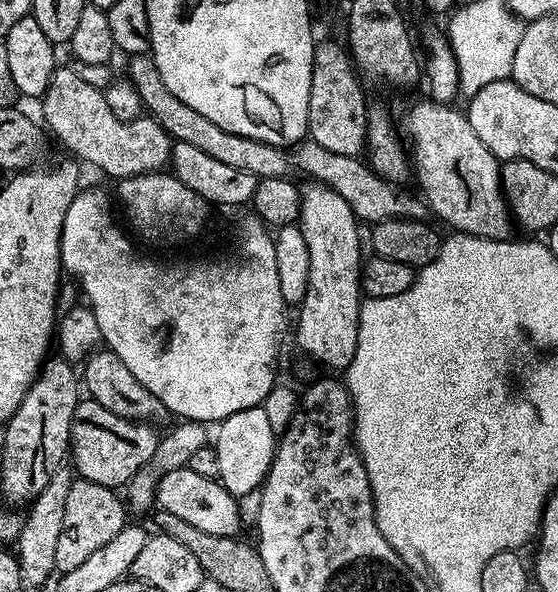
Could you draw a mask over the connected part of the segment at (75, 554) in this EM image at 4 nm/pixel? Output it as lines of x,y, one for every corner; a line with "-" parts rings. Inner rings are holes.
83,479
73,480
69,495
66,497
66,507
63,512
62,531
58,536
58,547
55,548
54,563
57,574
74,571
89,555
94,555
98,547
106,547
118,531
126,524
126,505
113,490
102,487
98,483
90,483

